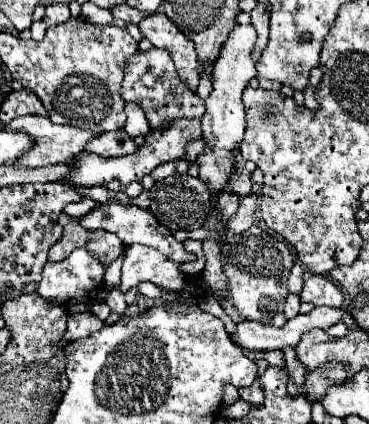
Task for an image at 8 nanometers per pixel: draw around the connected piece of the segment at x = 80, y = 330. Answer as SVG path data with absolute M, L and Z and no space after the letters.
M77 313L69 314L67 320L67 331L63 335L63 339L59 341L59 345L67 345L71 341L77 341L77 339L83 339L83 337L89 337L91 333L103 329L103 321L99 317L95 317L93 313Z

